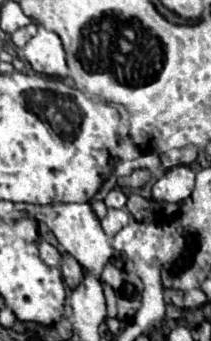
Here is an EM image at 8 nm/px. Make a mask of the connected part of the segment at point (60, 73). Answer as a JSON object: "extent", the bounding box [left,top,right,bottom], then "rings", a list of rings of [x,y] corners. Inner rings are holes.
{"extent":[22,28,68,78],"rings":[[[38,28],[38,34],[22,48],[24,58],[30,62],[34,72],[54,78],[66,78],[68,66],[64,48],[58,36],[46,28]]]}

